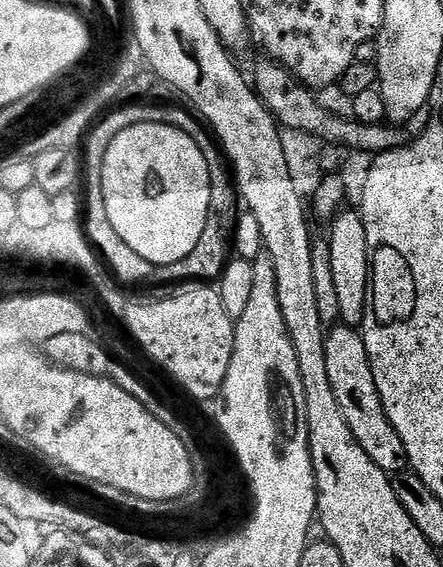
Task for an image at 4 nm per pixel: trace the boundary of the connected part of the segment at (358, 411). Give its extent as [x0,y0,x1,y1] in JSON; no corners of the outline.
[324,326,409,474]

